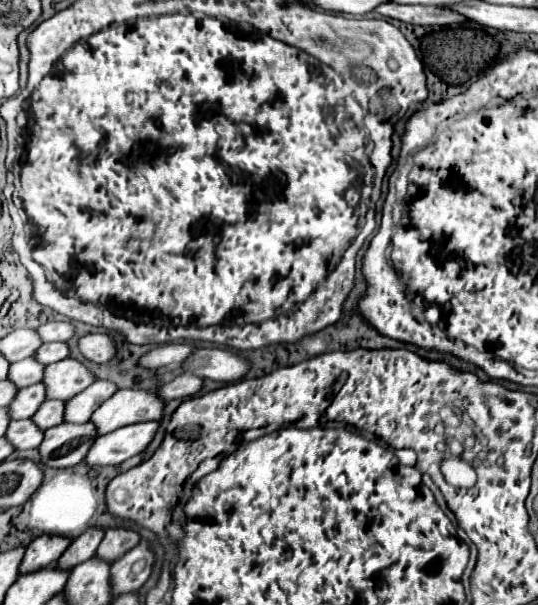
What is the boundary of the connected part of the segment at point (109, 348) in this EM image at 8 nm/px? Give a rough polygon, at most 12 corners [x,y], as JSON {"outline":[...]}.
{"outline":[[113,333],[85,335],[79,339],[81,353],[107,363],[117,355]]}

